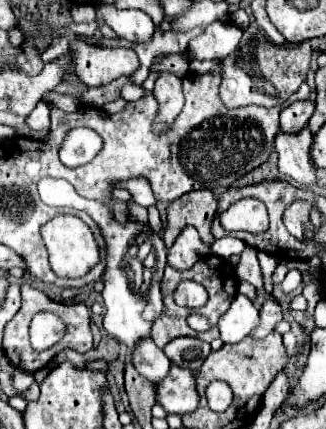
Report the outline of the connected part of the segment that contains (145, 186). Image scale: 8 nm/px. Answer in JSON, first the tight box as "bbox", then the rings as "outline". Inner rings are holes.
{"bbox":[113,177,155,207],"outline":[[[135,177],[135,179],[129,179],[129,181],[115,181],[113,187],[127,189],[131,193],[131,197],[135,199],[135,203],[139,203],[143,207],[149,207],[149,205],[155,203],[151,185],[149,185],[149,181],[145,177]]]}

